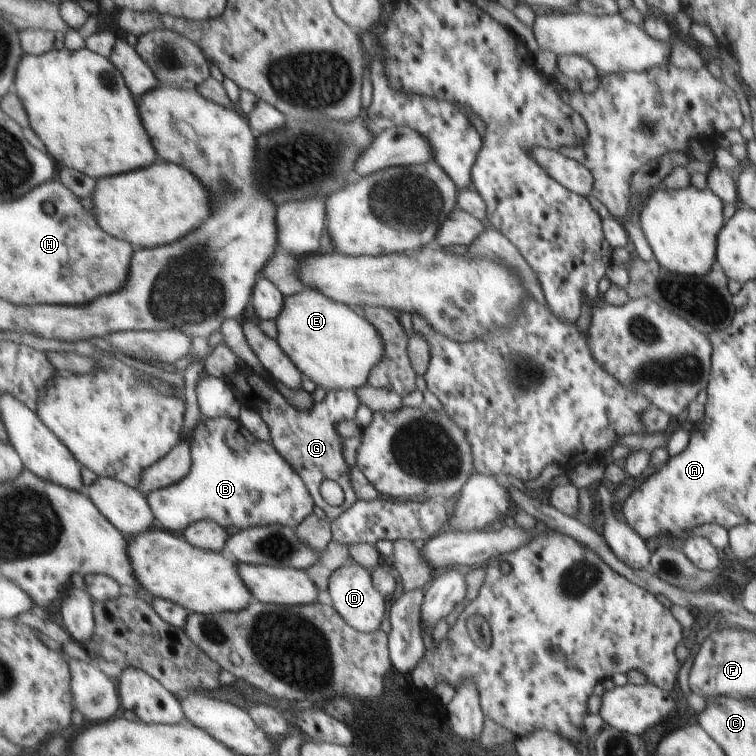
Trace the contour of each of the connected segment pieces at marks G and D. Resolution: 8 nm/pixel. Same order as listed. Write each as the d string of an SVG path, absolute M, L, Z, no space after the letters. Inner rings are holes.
M239 368L227 378L230 391L235 389L241 391L241 401L247 400L245 405L257 410L259 417L267 426L270 444L276 448L276 452L284 458L285 462L297 472L301 478L305 489L311 496L315 506L318 506L324 513L328 521L336 520L348 511L349 506L355 502L355 494L349 484L349 470L345 466L345 460L341 456L341 438L333 430L337 422L352 420L355 408L357 408L357 397L355 390L326 391L326 395L321 402L314 402L309 410L296 410L289 406L271 384L267 384L267 377L256 375L249 368ZM323 480L333 480L337 482L343 490L343 504L341 506L329 506L323 502L319 496L319 484Z
M350 560L335 572L331 572L327 594L331 598L332 608L352 629L361 633L379 630L379 622L385 614L385 602L381 598L381 593L372 584L372 578L369 578L369 572L365 568Z

